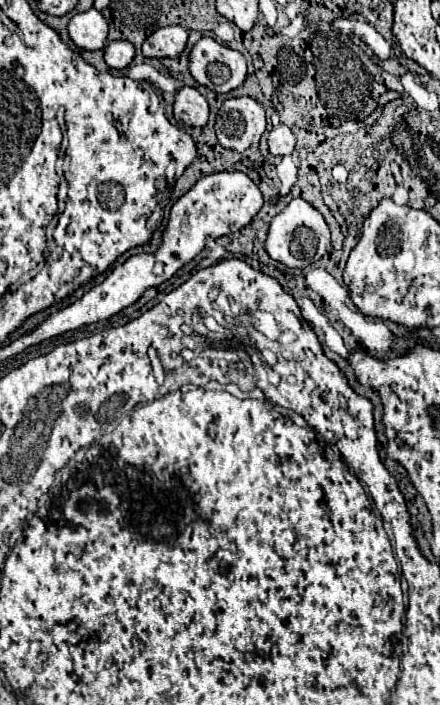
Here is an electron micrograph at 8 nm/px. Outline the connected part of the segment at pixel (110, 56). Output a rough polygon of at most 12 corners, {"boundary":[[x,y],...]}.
{"boundary":[[111,41],[105,61],[111,69],[125,69],[135,57],[129,41]]}

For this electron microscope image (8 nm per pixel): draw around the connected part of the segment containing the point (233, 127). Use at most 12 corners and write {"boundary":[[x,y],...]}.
{"boundary":[[251,97],[221,105],[215,131],[225,149],[259,147],[265,109]]}

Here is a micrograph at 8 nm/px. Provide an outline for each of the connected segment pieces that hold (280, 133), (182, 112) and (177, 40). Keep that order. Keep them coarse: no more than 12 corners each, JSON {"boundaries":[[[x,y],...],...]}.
{"boundaries":[[[287,125],[269,133],[271,155],[291,155],[295,135]],[[195,87],[175,95],[175,119],[203,127],[209,103]],[[161,27],[143,43],[145,57],[177,57],[187,29]]]}

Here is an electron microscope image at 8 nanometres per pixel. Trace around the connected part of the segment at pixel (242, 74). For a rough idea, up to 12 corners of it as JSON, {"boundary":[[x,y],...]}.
{"boundary":[[211,37],[189,55],[193,79],[215,93],[243,85],[247,61]]}

